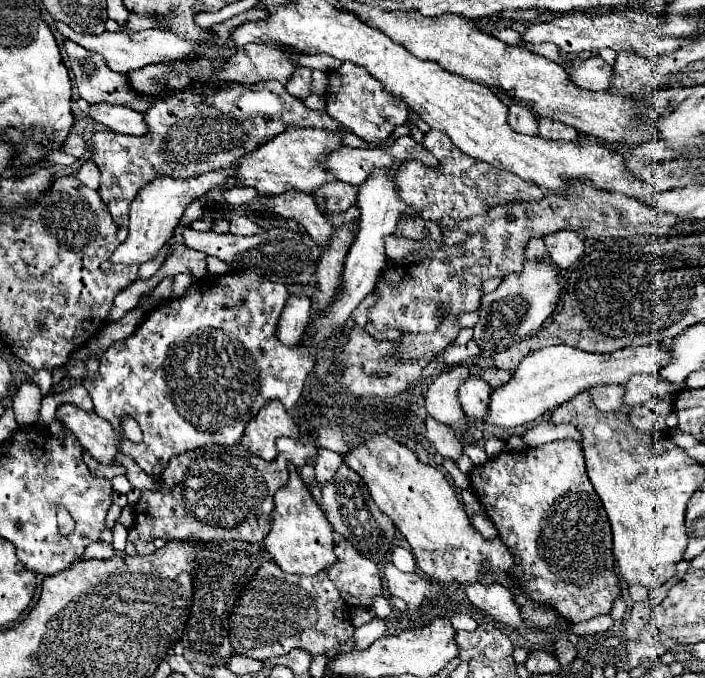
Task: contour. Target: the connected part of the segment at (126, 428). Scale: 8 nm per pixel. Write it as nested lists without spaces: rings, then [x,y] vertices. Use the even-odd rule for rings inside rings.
[[[125,417],[123,419],[123,435],[127,437],[127,439],[131,439],[131,441],[141,441],[141,427],[137,425],[137,421],[133,419],[133,417]]]

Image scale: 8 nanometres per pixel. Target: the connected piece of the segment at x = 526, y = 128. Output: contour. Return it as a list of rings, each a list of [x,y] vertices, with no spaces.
[[[513,103],[513,105],[509,107],[509,125],[511,125],[515,131],[519,131],[519,133],[539,135],[535,113],[529,111],[529,109],[523,107],[523,105]]]

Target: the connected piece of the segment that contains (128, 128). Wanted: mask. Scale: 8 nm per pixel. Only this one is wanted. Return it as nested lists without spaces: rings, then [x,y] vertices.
[[[99,103],[99,105],[91,105],[89,113],[91,113],[93,121],[105,125],[113,133],[121,133],[121,135],[147,133],[143,113],[139,113],[135,109],[129,109],[129,107],[123,107],[123,105]]]

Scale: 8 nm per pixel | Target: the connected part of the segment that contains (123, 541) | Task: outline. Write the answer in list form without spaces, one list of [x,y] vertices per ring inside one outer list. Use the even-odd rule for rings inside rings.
[[[117,523],[113,527],[113,545],[115,545],[117,551],[125,551],[125,545],[127,545],[127,529],[121,523]]]

